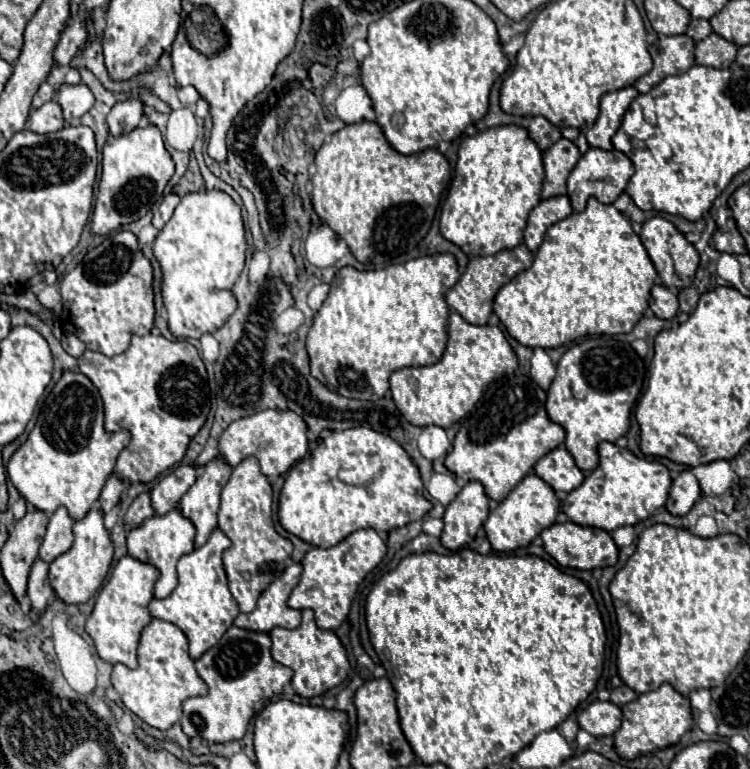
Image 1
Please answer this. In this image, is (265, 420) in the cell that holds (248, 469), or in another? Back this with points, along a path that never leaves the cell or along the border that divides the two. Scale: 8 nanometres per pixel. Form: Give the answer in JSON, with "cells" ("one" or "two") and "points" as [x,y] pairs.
{"cells":"two","points":[[233,467],[238,466],[245,458],[254,456],[260,462],[261,472],[268,476],[268,479],[272,480]]}

